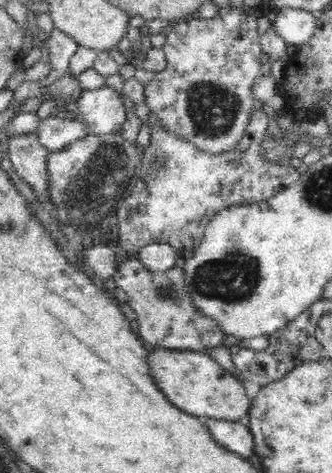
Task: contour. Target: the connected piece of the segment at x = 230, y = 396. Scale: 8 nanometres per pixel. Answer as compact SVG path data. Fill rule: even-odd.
M154 349L146 357L146 365L156 387L178 409L201 419L214 417L246 421L251 401L246 396L243 383L210 356L193 351Z

